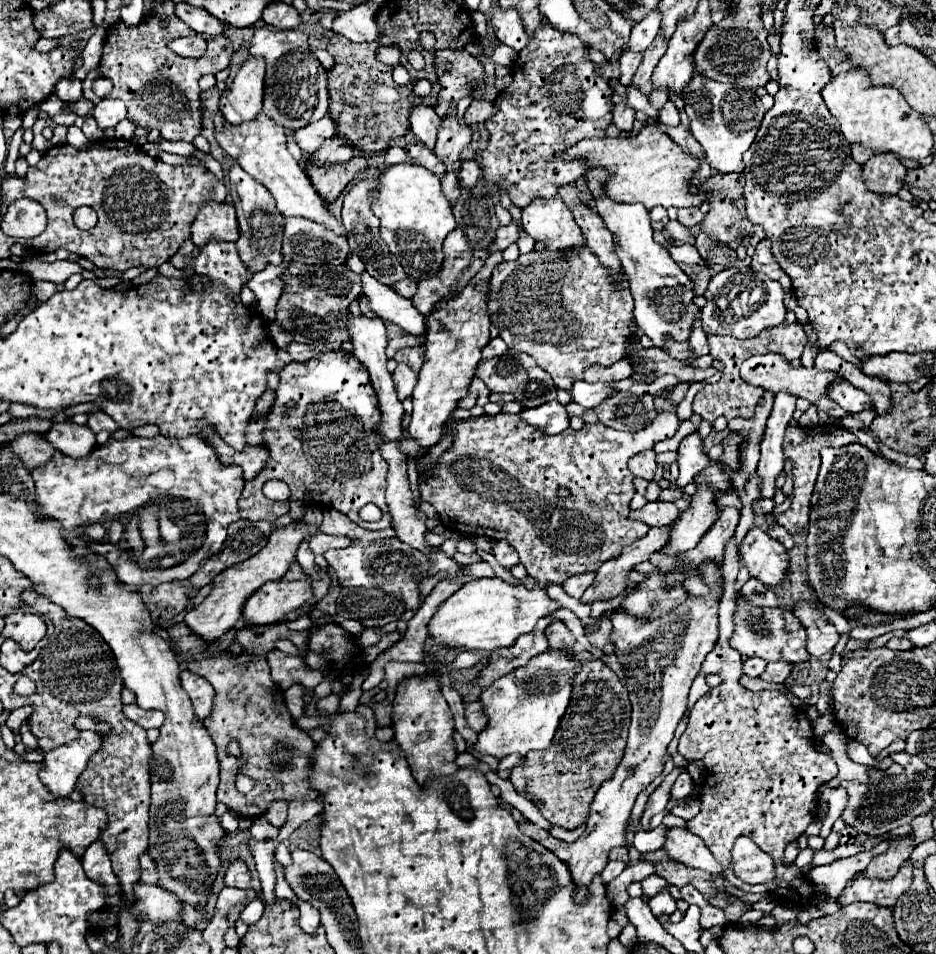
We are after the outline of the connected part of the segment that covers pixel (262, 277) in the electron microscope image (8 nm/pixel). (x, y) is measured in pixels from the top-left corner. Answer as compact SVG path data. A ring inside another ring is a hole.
M282 262L280 266L266 266L262 272L254 274L246 282L246 286L254 292L256 302L258 302L258 306L260 306L260 310L262 310L262 314L266 318L272 318L276 298L278 298L278 294L282 290L280 276L282 276L284 270L286 270L286 262Z

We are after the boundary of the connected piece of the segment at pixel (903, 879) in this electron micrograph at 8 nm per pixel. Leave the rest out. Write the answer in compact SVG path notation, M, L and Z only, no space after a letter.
M906 860L900 866L898 874L890 880L870 880L864 876L864 872L856 872L856 876L852 878L852 884L846 886L838 896L838 904L846 906L852 902L872 902L878 906L892 908L896 900L910 888L912 870L914 870L912 862Z

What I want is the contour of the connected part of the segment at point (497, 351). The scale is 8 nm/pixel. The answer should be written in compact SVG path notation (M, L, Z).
M498 336L492 338L484 348L482 348L482 357L483 358L493 358L496 356L502 356L507 351L507 345L505 342L502 342L502 339Z

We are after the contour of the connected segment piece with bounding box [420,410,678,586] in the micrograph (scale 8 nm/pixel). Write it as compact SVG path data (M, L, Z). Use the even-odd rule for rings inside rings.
M660 410L652 426L636 434L618 432L596 422L584 424L580 430L566 428L558 436L550 436L542 434L534 426L528 426L526 422L520 422L516 414L484 414L480 418L468 418L464 420L464 428L462 422L450 418L442 426L442 436L452 432L454 442L434 464L420 472L420 476L426 476L426 480L420 482L420 496L424 502L430 502L436 508L446 528L456 530L468 538L508 538L508 544L520 554L520 564L524 564L532 578L536 578L542 586L546 582L562 584L574 574L596 572L602 562L616 558L626 546L650 530L644 522L628 518L628 504L636 494L636 488L632 484L634 476L626 462L630 456L654 448L656 442L672 438L676 430L676 410ZM560 486L570 490L572 496L568 500L558 498L556 492Z

